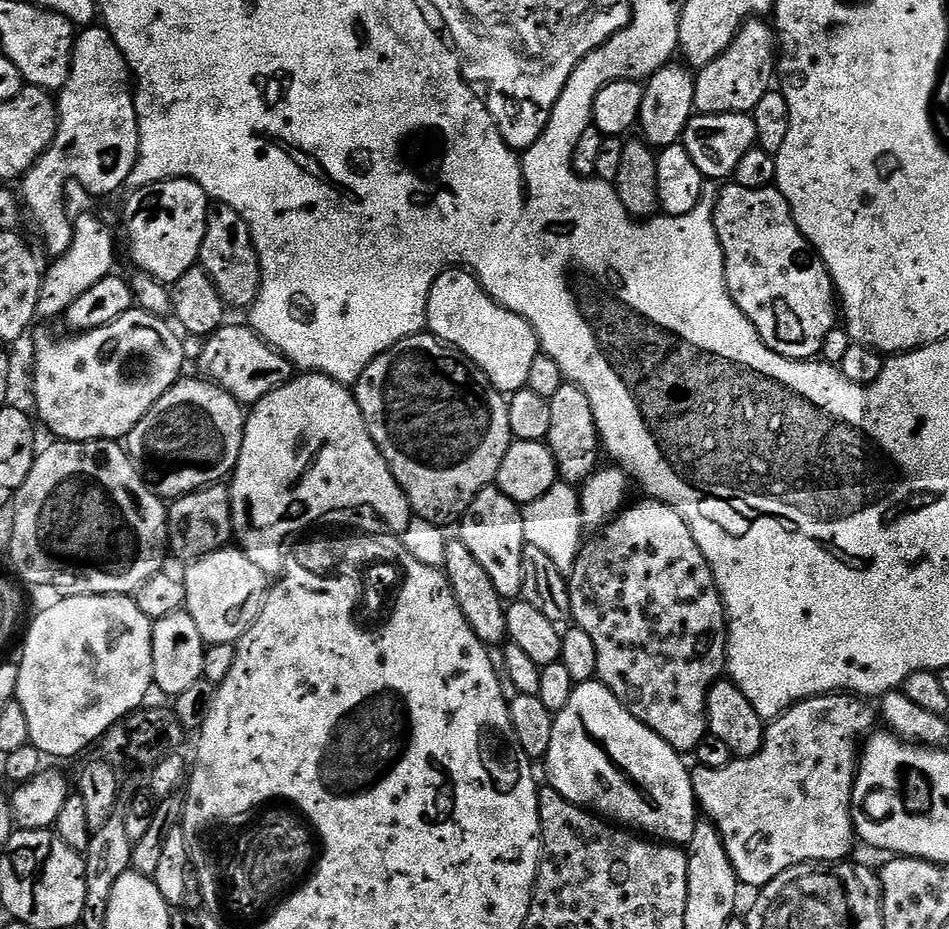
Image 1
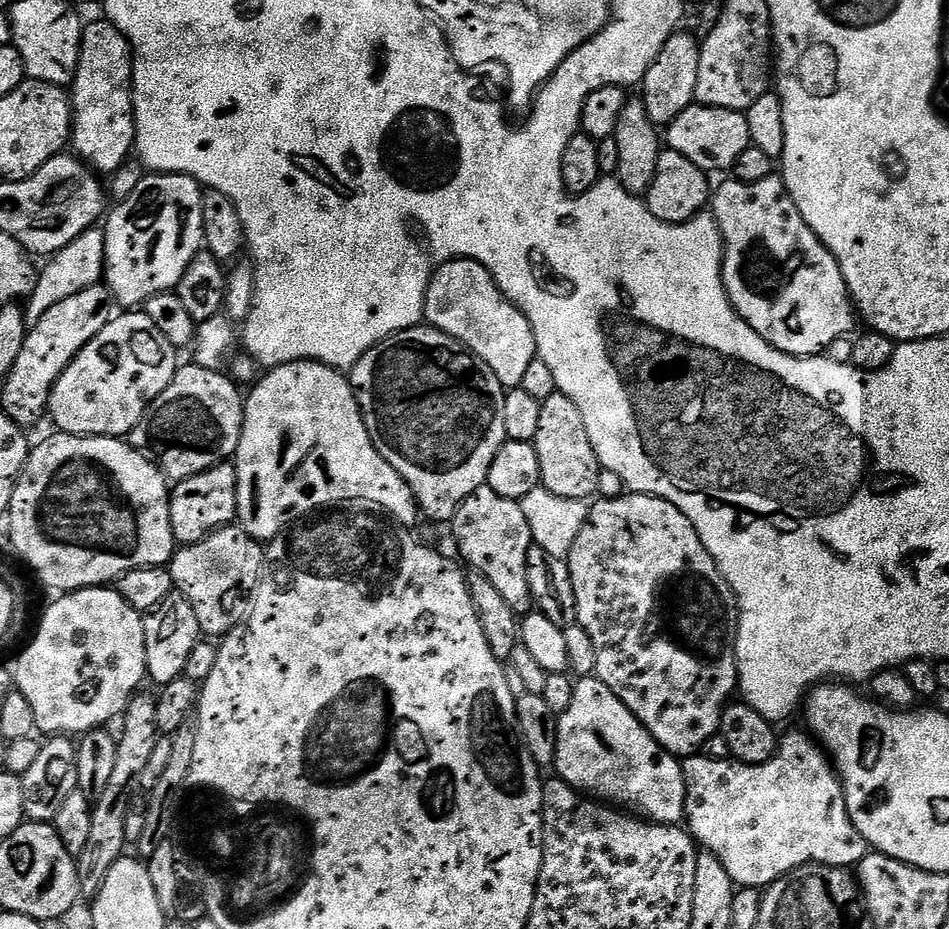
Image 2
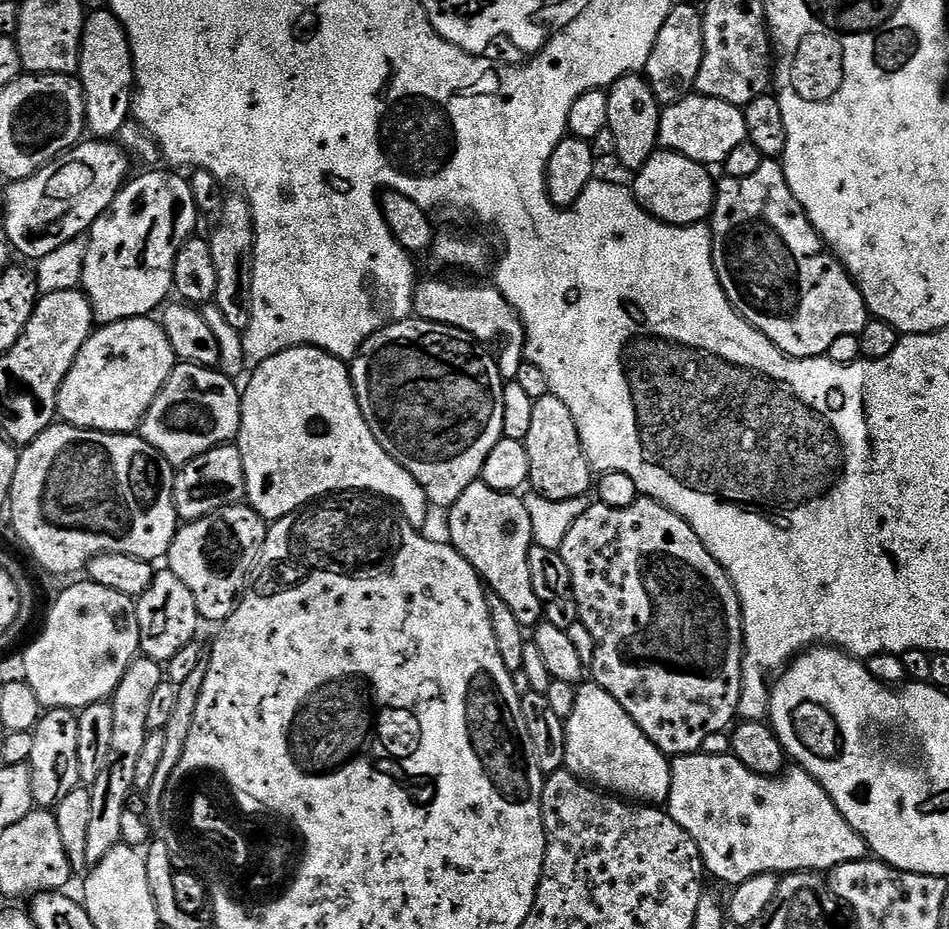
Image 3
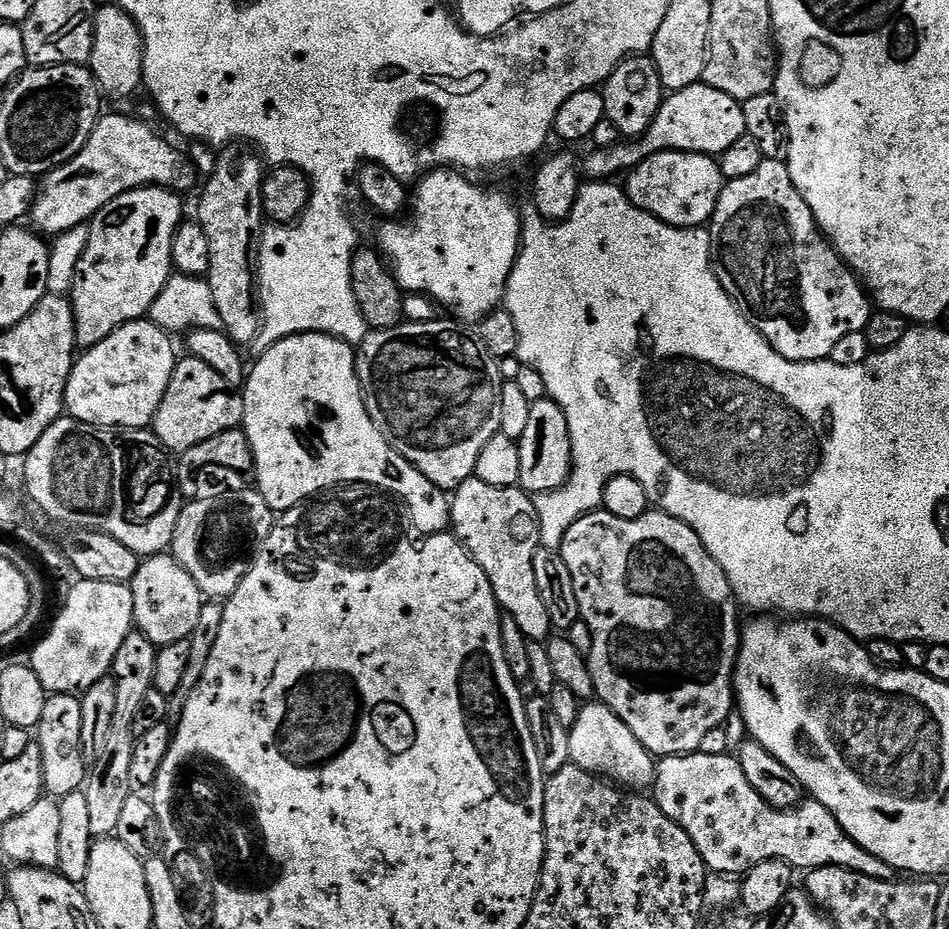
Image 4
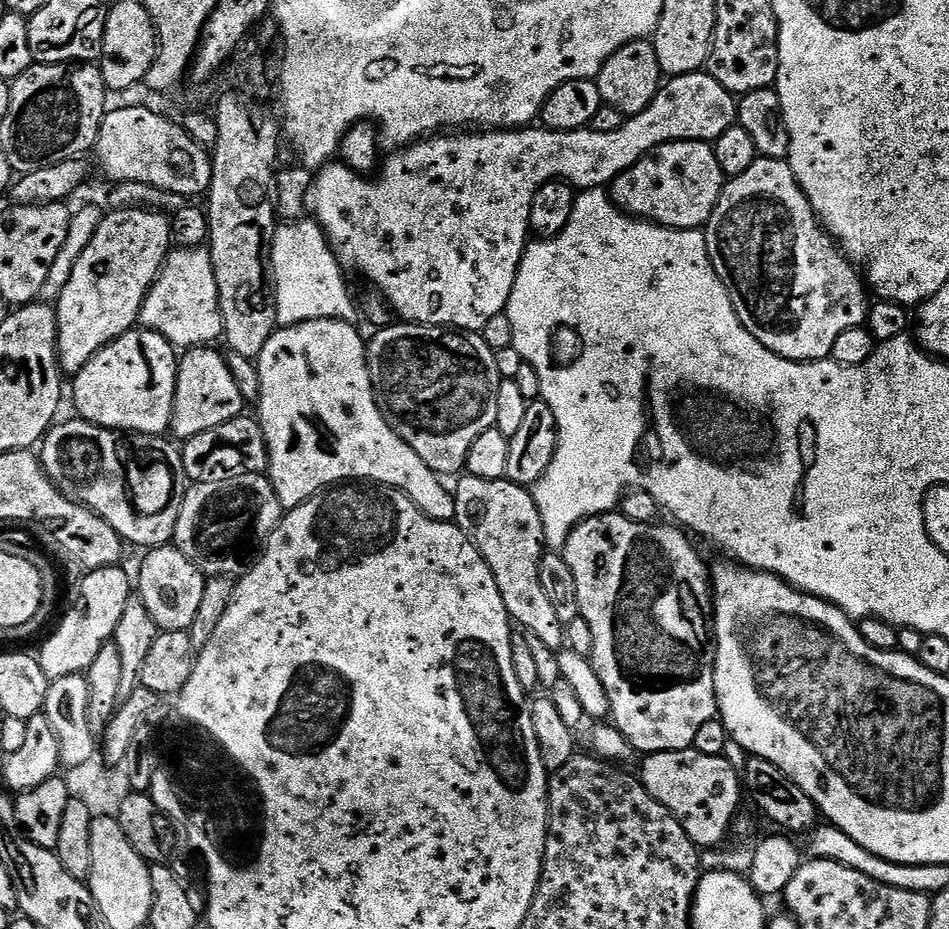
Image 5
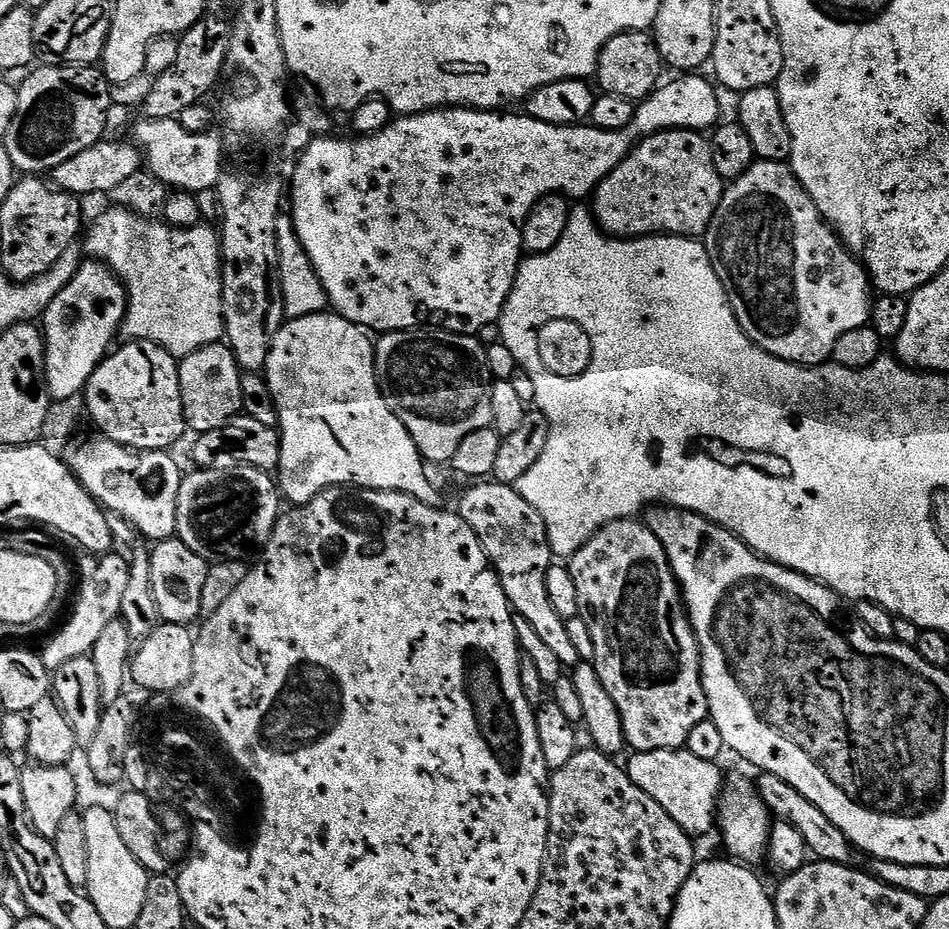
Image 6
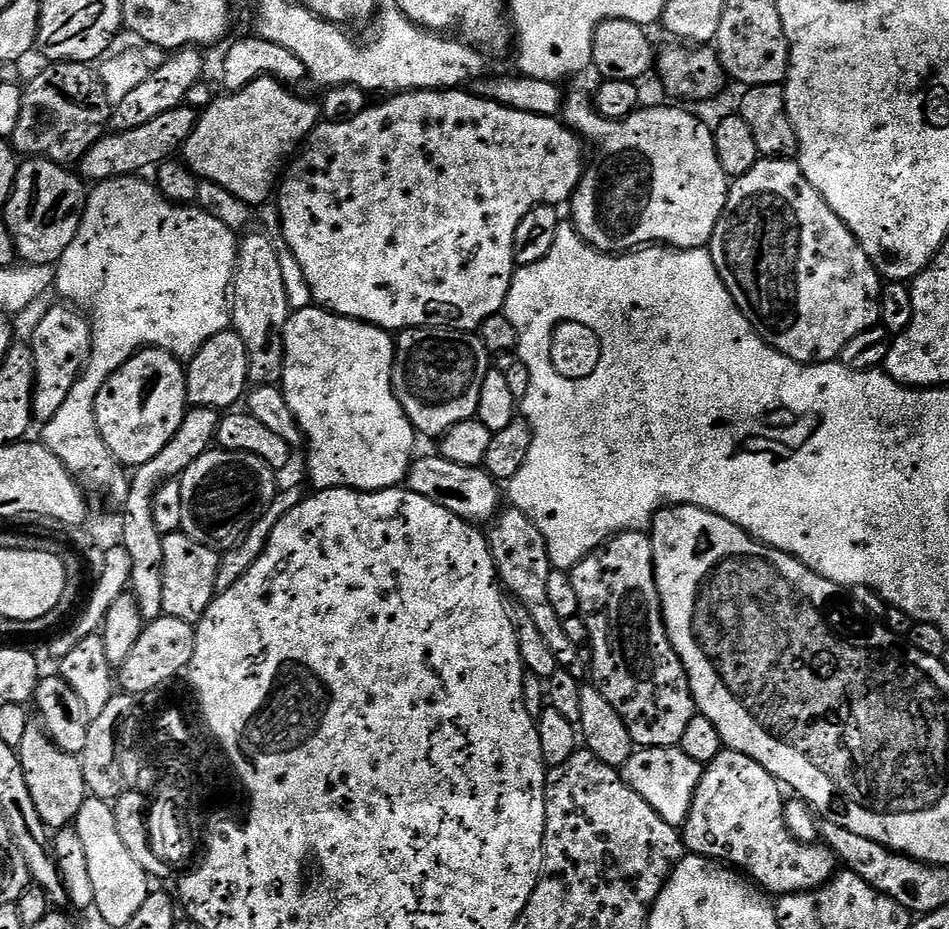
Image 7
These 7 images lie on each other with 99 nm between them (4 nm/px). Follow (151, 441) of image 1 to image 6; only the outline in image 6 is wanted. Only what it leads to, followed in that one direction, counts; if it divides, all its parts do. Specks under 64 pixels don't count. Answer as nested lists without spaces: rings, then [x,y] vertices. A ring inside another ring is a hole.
[[[227,343],[208,344],[194,350],[194,354],[183,357],[179,365],[184,423],[191,431],[193,428],[193,433],[214,430],[214,426],[222,426],[222,422],[241,415],[244,407],[242,369]]]

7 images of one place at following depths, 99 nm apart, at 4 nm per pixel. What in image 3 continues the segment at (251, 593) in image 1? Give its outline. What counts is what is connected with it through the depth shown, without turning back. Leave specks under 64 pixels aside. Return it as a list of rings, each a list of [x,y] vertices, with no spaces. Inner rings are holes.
[[[244,502],[219,508],[177,527],[166,568],[178,574],[190,594],[194,594],[194,606],[198,606],[201,621],[223,622],[234,614],[260,558],[268,530],[266,521]]]

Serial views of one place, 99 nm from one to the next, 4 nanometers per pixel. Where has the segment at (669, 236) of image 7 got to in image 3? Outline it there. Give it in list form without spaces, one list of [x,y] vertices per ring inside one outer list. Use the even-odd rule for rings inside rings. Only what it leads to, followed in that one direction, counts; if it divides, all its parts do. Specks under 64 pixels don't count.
[[[657,150],[635,173],[636,181],[630,184],[630,188],[641,208],[645,212],[649,212],[655,220],[661,220],[664,224],[677,224],[678,227],[684,228],[688,224],[703,224],[712,215],[716,202],[717,181],[712,180],[712,176],[708,172],[711,171],[705,165],[694,162],[682,154],[667,150]]]

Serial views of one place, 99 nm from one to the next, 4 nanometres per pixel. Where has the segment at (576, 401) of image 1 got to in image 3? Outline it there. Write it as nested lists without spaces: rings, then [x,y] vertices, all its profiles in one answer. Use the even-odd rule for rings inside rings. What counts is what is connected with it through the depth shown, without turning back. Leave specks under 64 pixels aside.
[[[551,394],[538,398],[534,406],[534,414],[530,421],[530,434],[526,434],[523,440],[526,446],[526,454],[530,458],[530,474],[528,475],[528,484],[533,493],[539,494],[545,500],[579,500],[587,497],[587,492],[591,493],[594,488],[594,473],[586,454],[582,450],[582,438],[578,438],[578,426],[574,426],[574,417],[571,416],[570,410],[566,410],[566,402],[562,402],[558,397]]]

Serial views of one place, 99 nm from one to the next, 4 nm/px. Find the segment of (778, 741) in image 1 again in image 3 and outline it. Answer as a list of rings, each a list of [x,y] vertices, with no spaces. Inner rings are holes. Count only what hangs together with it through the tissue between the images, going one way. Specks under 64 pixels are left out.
[[[699,751],[691,756],[678,756],[671,761],[672,772],[667,773],[670,794],[666,801],[669,816],[694,838],[704,860],[707,875],[724,884],[737,886],[756,875],[790,872],[827,873],[834,866],[865,859],[868,844],[842,818],[838,806],[822,790],[822,786],[804,768],[789,767],[779,776],[754,774],[736,756],[707,756]]]

